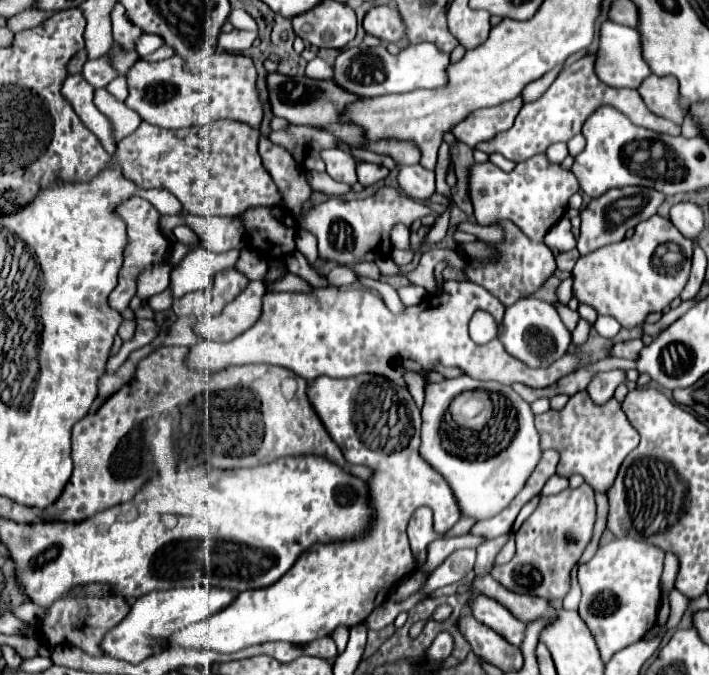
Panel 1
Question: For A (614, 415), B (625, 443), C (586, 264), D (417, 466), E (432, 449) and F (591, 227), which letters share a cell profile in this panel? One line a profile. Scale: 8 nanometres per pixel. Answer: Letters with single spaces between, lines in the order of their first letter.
A B
C
D
E
F

